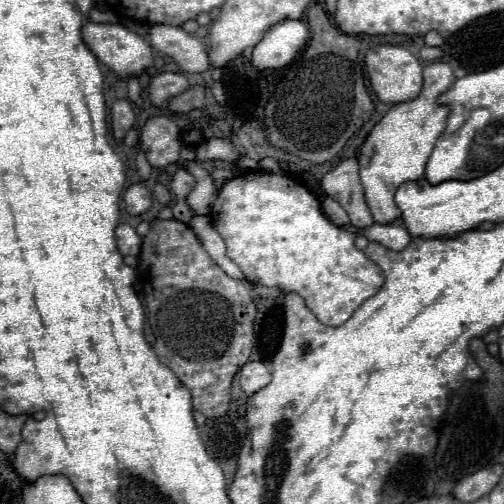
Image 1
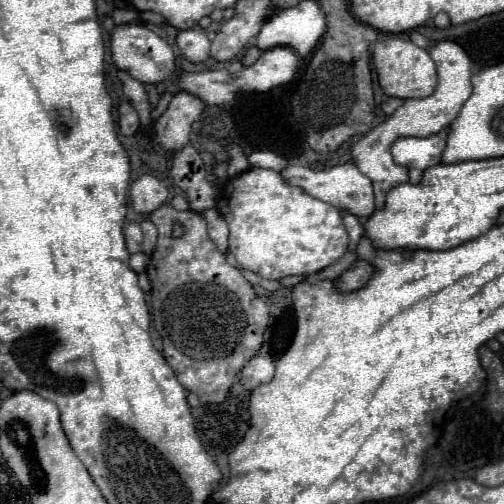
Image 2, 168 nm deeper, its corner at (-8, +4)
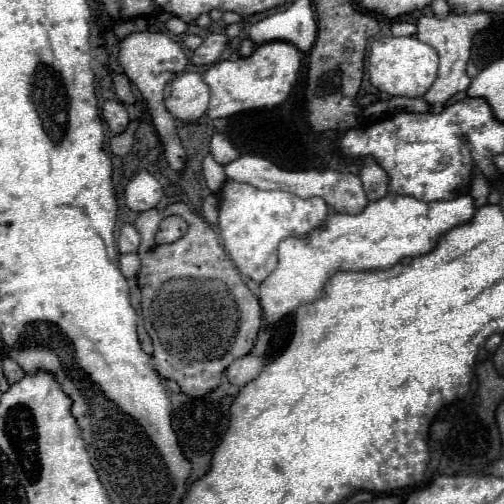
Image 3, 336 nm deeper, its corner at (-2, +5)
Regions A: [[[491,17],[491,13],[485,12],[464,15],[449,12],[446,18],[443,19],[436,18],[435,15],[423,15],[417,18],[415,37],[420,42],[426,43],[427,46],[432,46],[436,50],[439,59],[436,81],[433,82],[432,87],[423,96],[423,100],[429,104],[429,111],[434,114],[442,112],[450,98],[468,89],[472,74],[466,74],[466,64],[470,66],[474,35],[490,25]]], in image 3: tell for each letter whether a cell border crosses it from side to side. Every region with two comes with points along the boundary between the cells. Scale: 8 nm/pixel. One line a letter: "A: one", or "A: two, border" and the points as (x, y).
A: one

